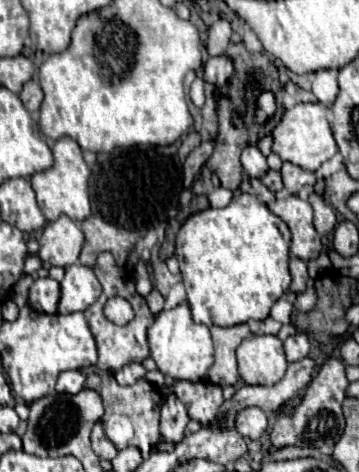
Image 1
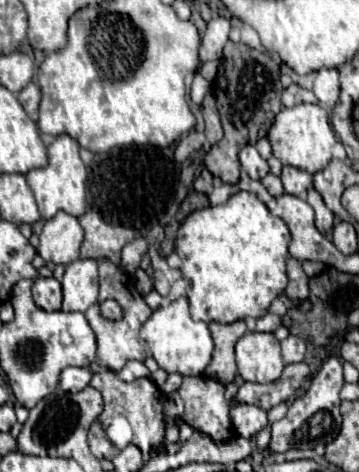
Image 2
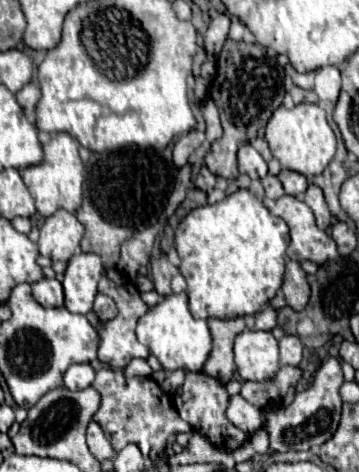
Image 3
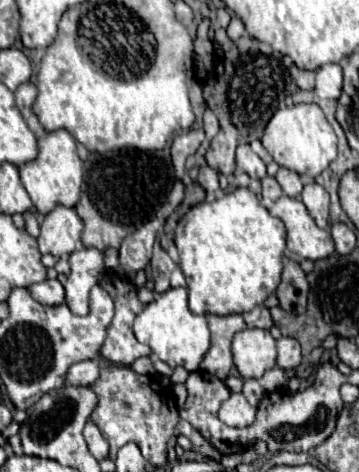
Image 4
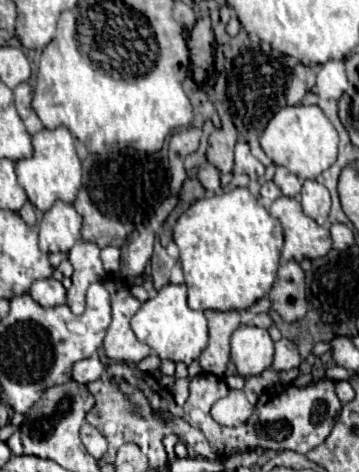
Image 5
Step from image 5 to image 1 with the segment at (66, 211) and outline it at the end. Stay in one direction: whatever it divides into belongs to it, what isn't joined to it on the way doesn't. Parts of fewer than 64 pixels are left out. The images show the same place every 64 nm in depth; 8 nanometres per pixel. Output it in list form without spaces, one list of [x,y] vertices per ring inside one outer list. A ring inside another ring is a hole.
[[[62,214],[58,220],[48,222],[44,226],[38,242],[40,242],[38,256],[44,262],[66,268],[78,262],[78,254],[84,244],[84,234],[72,218]]]

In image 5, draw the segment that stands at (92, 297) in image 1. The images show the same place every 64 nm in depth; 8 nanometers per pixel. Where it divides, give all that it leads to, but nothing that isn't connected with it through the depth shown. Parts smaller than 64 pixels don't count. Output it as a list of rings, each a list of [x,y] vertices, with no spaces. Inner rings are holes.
[[[76,242],[68,254],[74,266],[72,288],[68,290],[68,308],[74,314],[82,314],[88,286],[102,282],[106,278],[106,272],[102,268],[100,248],[94,242]]]

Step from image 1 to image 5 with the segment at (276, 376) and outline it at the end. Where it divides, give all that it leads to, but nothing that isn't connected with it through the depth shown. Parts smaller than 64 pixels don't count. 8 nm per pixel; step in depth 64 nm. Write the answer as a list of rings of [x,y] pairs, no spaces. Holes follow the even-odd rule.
[[[240,326],[232,334],[232,362],[240,376],[256,376],[272,366],[274,342],[268,330],[256,326]]]

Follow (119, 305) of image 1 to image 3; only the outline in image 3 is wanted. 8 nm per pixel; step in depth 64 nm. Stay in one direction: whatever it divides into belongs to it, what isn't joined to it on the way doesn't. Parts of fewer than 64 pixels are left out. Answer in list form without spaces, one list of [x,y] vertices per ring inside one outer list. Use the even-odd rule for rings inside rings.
[[[96,294],[96,300],[94,300],[94,314],[98,316],[100,322],[106,322],[110,320],[112,316],[116,316],[116,304],[110,296],[104,296],[104,294]]]

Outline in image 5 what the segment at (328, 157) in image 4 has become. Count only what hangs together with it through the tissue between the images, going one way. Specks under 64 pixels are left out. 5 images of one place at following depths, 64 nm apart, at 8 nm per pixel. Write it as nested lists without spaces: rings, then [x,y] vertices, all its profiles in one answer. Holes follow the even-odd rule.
[[[286,106],[264,128],[260,146],[274,164],[286,166],[300,180],[308,180],[320,176],[336,162],[338,132],[318,106]]]

